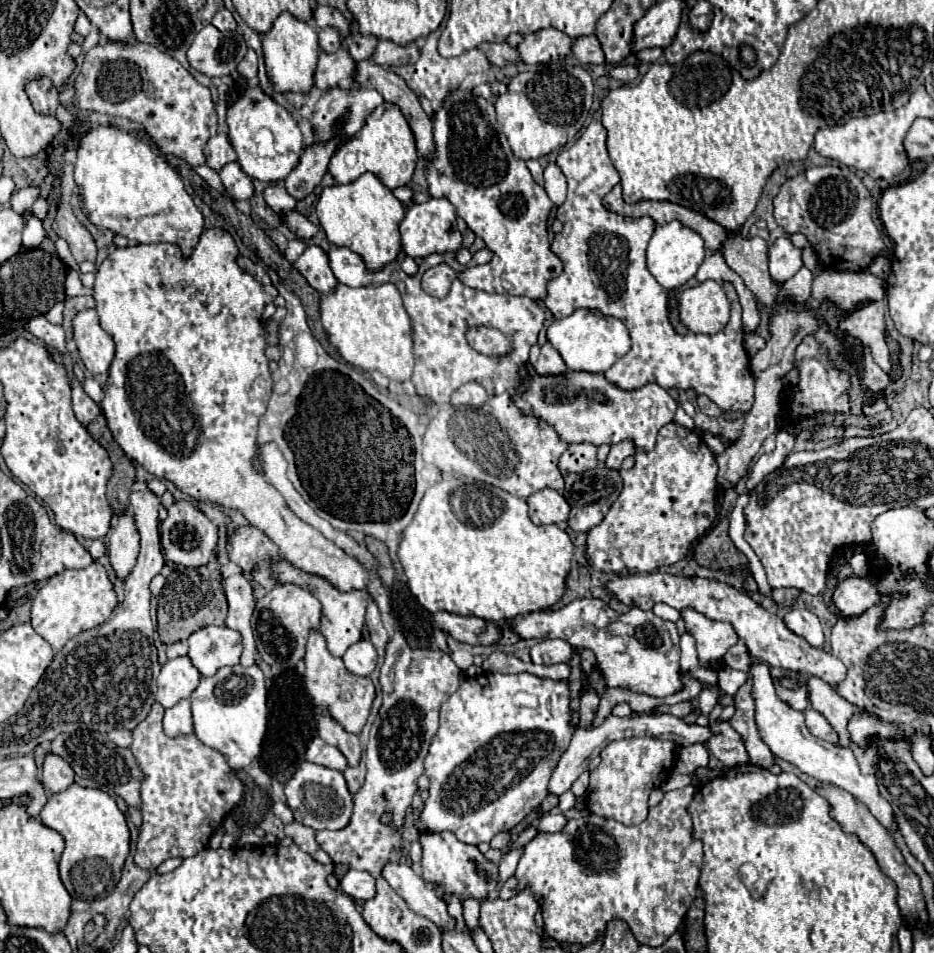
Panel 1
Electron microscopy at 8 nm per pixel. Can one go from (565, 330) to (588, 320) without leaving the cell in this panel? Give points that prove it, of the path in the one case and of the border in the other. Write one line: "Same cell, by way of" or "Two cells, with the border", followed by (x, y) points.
Same cell, by way of (575, 322)

